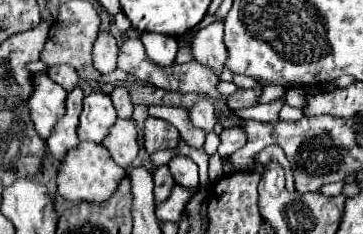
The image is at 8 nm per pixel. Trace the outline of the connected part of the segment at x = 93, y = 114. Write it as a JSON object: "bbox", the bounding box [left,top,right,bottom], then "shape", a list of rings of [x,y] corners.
{"bbox":[78,92,118,142],"shape":[[[94,92],[84,98],[84,108],[78,124],[78,136],[80,140],[90,142],[102,142],[106,138],[106,132],[114,126],[114,120],[118,118],[116,108],[108,94]]]}

